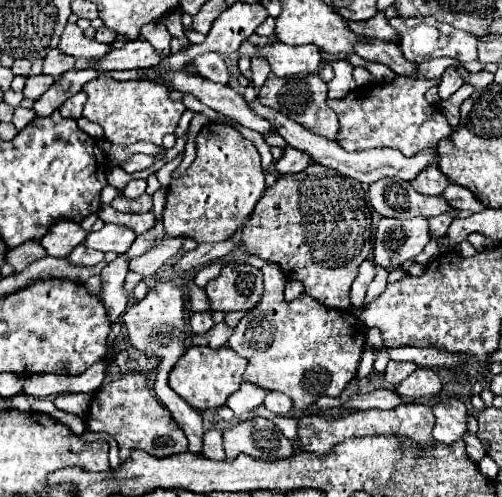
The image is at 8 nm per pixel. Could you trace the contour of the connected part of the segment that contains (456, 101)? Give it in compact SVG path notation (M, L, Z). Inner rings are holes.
M464 83L464 86L458 88L450 98L446 98L446 100L440 102L440 110L442 110L444 116L448 118L450 126L456 126L456 124L460 122L460 106L462 106L462 102L464 102L468 96L472 95L474 90L476 90L474 86Z

